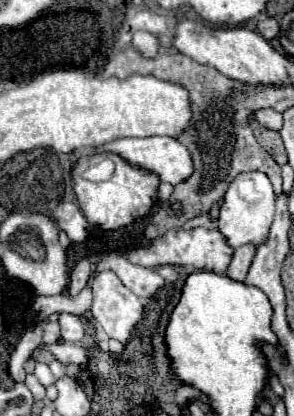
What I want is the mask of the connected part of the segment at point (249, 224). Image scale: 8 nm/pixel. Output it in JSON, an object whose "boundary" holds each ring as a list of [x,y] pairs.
{"boundary":[[[243,172],[231,180],[223,204],[219,208],[219,230],[233,248],[243,244],[259,246],[267,240],[267,232],[275,214],[275,194],[269,178],[263,172]]]}

